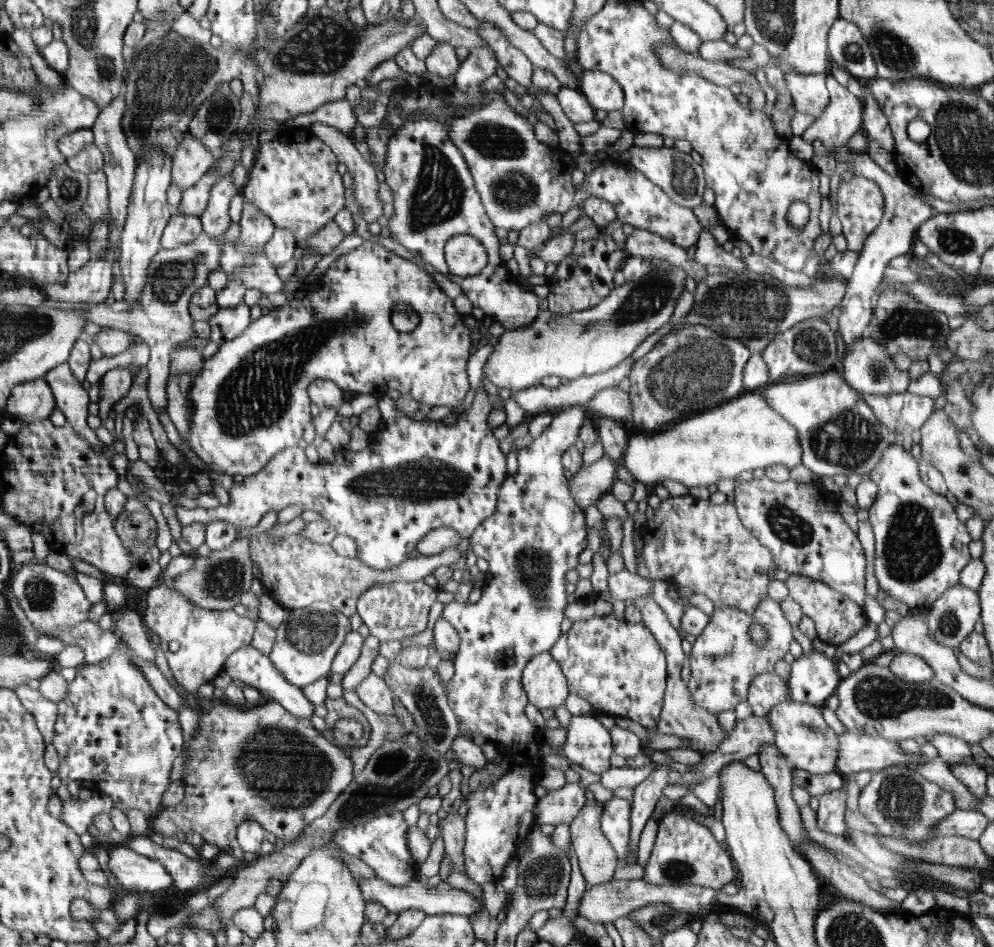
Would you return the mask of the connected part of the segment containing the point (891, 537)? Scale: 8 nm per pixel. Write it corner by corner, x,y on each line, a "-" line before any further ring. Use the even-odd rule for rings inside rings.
900,442
888,445
880,462
869,473
869,478
878,485
876,498
869,508
869,521
875,534
874,576
878,586
894,600
908,605
912,611
928,611
946,590
959,585
962,570
972,560
968,546
972,542
970,532
966,523
956,515
956,509
946,495
932,491
920,479
917,460

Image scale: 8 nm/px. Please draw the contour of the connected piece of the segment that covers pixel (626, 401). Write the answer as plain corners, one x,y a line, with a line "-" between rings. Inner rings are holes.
611,389
596,392
596,395
588,400
585,409
621,422
629,420
632,416
630,397
624,391
616,393

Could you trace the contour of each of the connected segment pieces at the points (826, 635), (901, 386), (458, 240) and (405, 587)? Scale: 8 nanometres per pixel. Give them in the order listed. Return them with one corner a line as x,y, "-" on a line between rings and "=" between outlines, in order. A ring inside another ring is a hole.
790,575
785,581
789,596
800,604
803,615
808,616
815,623
815,630
823,642
832,645
844,644
869,619
847,595
835,591
829,585
801,575
=
862,335
852,343
852,347
847,350
848,355
841,363
844,380
860,396
871,395
889,395
894,393
903,393
910,384
910,372
896,368
893,358
887,356
886,349
881,344
874,343
874,339
867,335
=
454,235
444,246
449,271
459,277
479,275
487,265
485,246
477,238
=
424,580
377,585
362,594
357,613
370,629
370,635
378,638
380,643
392,640
403,642
428,628
430,608
436,601
438,589
426,585

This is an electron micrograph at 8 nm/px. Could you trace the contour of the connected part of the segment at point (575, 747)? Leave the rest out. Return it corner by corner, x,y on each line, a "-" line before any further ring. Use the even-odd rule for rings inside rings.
597,713
574,715
563,745
565,756
593,773
601,773
612,766
612,734
600,723

